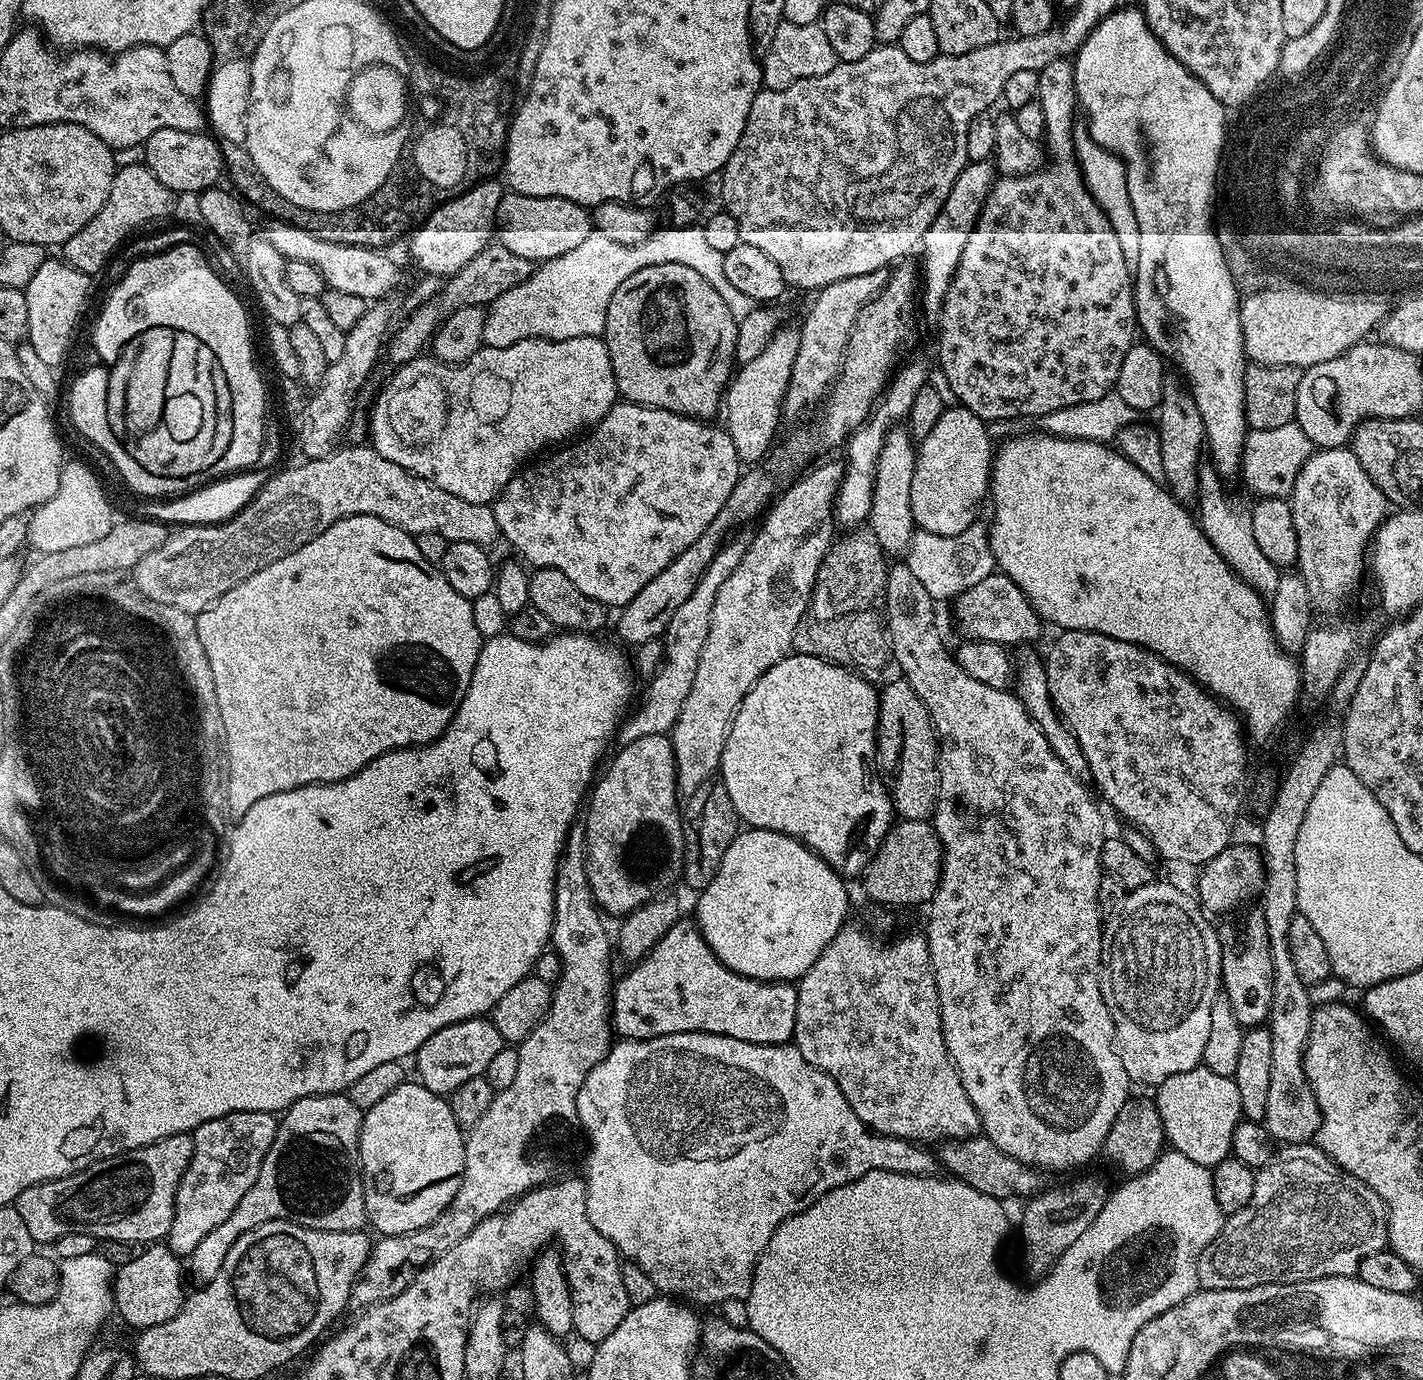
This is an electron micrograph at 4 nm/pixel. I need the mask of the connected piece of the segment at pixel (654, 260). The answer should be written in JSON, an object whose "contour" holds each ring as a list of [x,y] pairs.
{"contour":[[[657,227],[651,236],[637,244],[614,242],[606,234],[593,231],[580,246],[570,253],[545,260],[533,271],[526,282],[506,290],[490,305],[484,321],[484,344],[493,348],[514,346],[523,340],[565,340],[583,336],[603,337],[606,312],[610,310],[610,298],[614,290],[638,270],[646,266],[681,264],[698,270],[730,309],[730,314],[739,322],[746,319],[758,307],[757,301],[746,298],[726,278],[724,253],[714,250],[706,239],[703,227]]]}

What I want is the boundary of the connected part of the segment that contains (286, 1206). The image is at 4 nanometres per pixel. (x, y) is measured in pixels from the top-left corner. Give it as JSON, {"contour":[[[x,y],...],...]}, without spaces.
{"contour":[[[344,1094],[302,1098],[298,1102],[294,1102],[288,1108],[285,1108],[282,1115],[279,1117],[276,1126],[274,1142],[270,1146],[270,1150],[262,1162],[262,1170],[258,1174],[254,1186],[250,1186],[250,1190],[246,1190],[246,1194],[242,1194],[242,1202],[238,1202],[238,1206],[234,1206],[234,1211],[230,1214],[230,1218],[226,1218],[226,1222],[222,1222],[222,1226],[214,1226],[214,1230],[210,1230],[210,1234],[206,1234],[206,1238],[202,1238],[202,1242],[198,1242],[198,1246],[194,1246],[192,1253],[186,1257],[187,1275],[191,1277],[191,1279],[193,1276],[193,1278],[197,1280],[195,1282],[197,1285],[203,1286],[209,1284],[209,1282],[214,1278],[214,1274],[218,1274],[218,1270],[222,1270],[222,1262],[226,1262],[226,1254],[230,1254],[230,1246],[234,1246],[234,1242],[238,1242],[238,1238],[242,1234],[246,1234],[250,1230],[254,1230],[258,1226],[262,1226],[271,1220],[292,1220],[294,1223],[300,1224],[303,1228],[313,1228],[314,1230],[346,1230],[347,1232],[361,1231],[361,1229],[365,1227],[368,1219],[368,1215],[366,1214],[366,1202],[364,1201],[364,1178],[360,1171],[361,1119],[362,1109],[358,1106],[354,1106],[354,1102],[350,1102],[347,1095]]]}

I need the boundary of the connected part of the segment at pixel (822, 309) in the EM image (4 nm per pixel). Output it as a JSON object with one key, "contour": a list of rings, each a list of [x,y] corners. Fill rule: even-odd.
{"contour":[[[884,270],[858,274],[854,278],[842,278],[842,282],[830,282],[830,286],[819,289],[813,295],[816,297],[804,316],[804,324],[799,325],[798,358],[794,358],[794,370],[790,370],[790,382],[784,395],[782,412],[785,417],[800,416],[807,410],[811,400],[823,401],[827,397],[840,372],[850,330],[854,330],[858,314],[864,305],[876,299],[876,295],[884,289],[884,283],[887,281],[888,272]]]}

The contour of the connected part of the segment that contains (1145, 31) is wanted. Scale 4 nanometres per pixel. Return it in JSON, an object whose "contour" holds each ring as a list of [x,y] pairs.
{"contour":[[[1129,6],[1127,8],[1119,8],[1116,12],[1111,12],[1106,18],[1102,18],[1102,22],[1098,22],[1098,26],[1094,26],[1094,30],[1086,38],[1086,42],[1082,42],[1082,46],[1079,48],[1076,53],[1074,53],[1074,59],[1072,60],[1072,74],[1074,76],[1074,86],[1076,87],[1076,98],[1079,104],[1079,107],[1082,109],[1083,115],[1084,112],[1088,117],[1086,117],[1086,123],[1088,125],[1088,133],[1094,137],[1096,141],[1101,144],[1104,148],[1109,148],[1111,152],[1116,153],[1121,160],[1124,161],[1126,165],[1126,186],[1130,190],[1130,202],[1134,202],[1134,214],[1138,217],[1138,231],[1142,233],[1141,235],[1141,245],[1142,247],[1138,249],[1138,262],[1134,266],[1134,291],[1136,293],[1136,323],[1138,325],[1139,331],[1142,333],[1143,339],[1147,343],[1151,344],[1161,356],[1165,358],[1170,358],[1176,364],[1180,364],[1180,368],[1184,373],[1182,373],[1183,379],[1186,381],[1188,390],[1191,392],[1194,402],[1198,402],[1198,414],[1202,414],[1202,422],[1204,423],[1204,438],[1206,441],[1207,451],[1210,453],[1212,451],[1212,460],[1210,460],[1211,467],[1216,469],[1217,475],[1221,478],[1228,478],[1228,476],[1239,477],[1242,472],[1242,457],[1244,454],[1244,440],[1248,437],[1250,431],[1248,427],[1248,419],[1246,418],[1246,410],[1244,409],[1244,370],[1246,367],[1246,357],[1244,354],[1244,339],[1242,338],[1242,322],[1240,321],[1240,302],[1242,299],[1241,293],[1237,291],[1234,278],[1231,276],[1230,270],[1227,268],[1226,258],[1223,254],[1223,246],[1220,244],[1220,236],[1218,235],[1217,229],[1214,227],[1214,204],[1212,208],[1212,195],[1217,195],[1218,186],[1214,181],[1214,174],[1218,170],[1218,165],[1216,165],[1216,148],[1219,144],[1225,141],[1224,132],[1226,136],[1226,120],[1224,124],[1224,112],[1226,113],[1225,105],[1222,105],[1218,102],[1218,98],[1214,98],[1214,94],[1210,94],[1210,90],[1206,90],[1206,86],[1198,79],[1197,76],[1193,74],[1190,70],[1186,70],[1186,66],[1182,66],[1182,62],[1174,56],[1174,54],[1166,50],[1166,46],[1156,37],[1155,34],[1150,30],[1150,26],[1146,22],[1143,11],[1139,7]]]}

